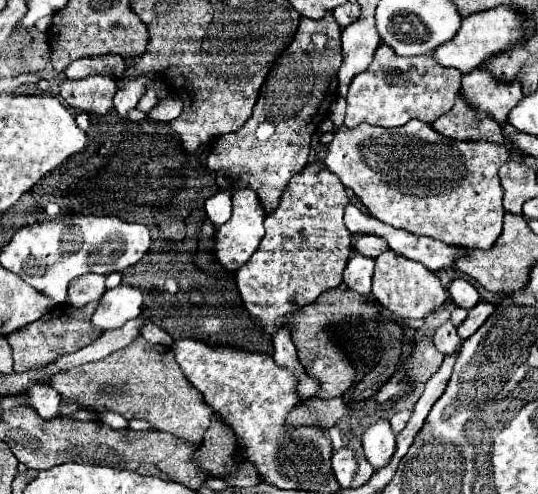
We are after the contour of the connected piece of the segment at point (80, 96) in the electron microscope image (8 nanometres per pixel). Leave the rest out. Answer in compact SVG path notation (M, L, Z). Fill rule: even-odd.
M105 75L85 77L81 81L67 79L59 85L59 95L65 99L67 105L81 109L85 113L107 113L113 105L113 95L117 81Z

